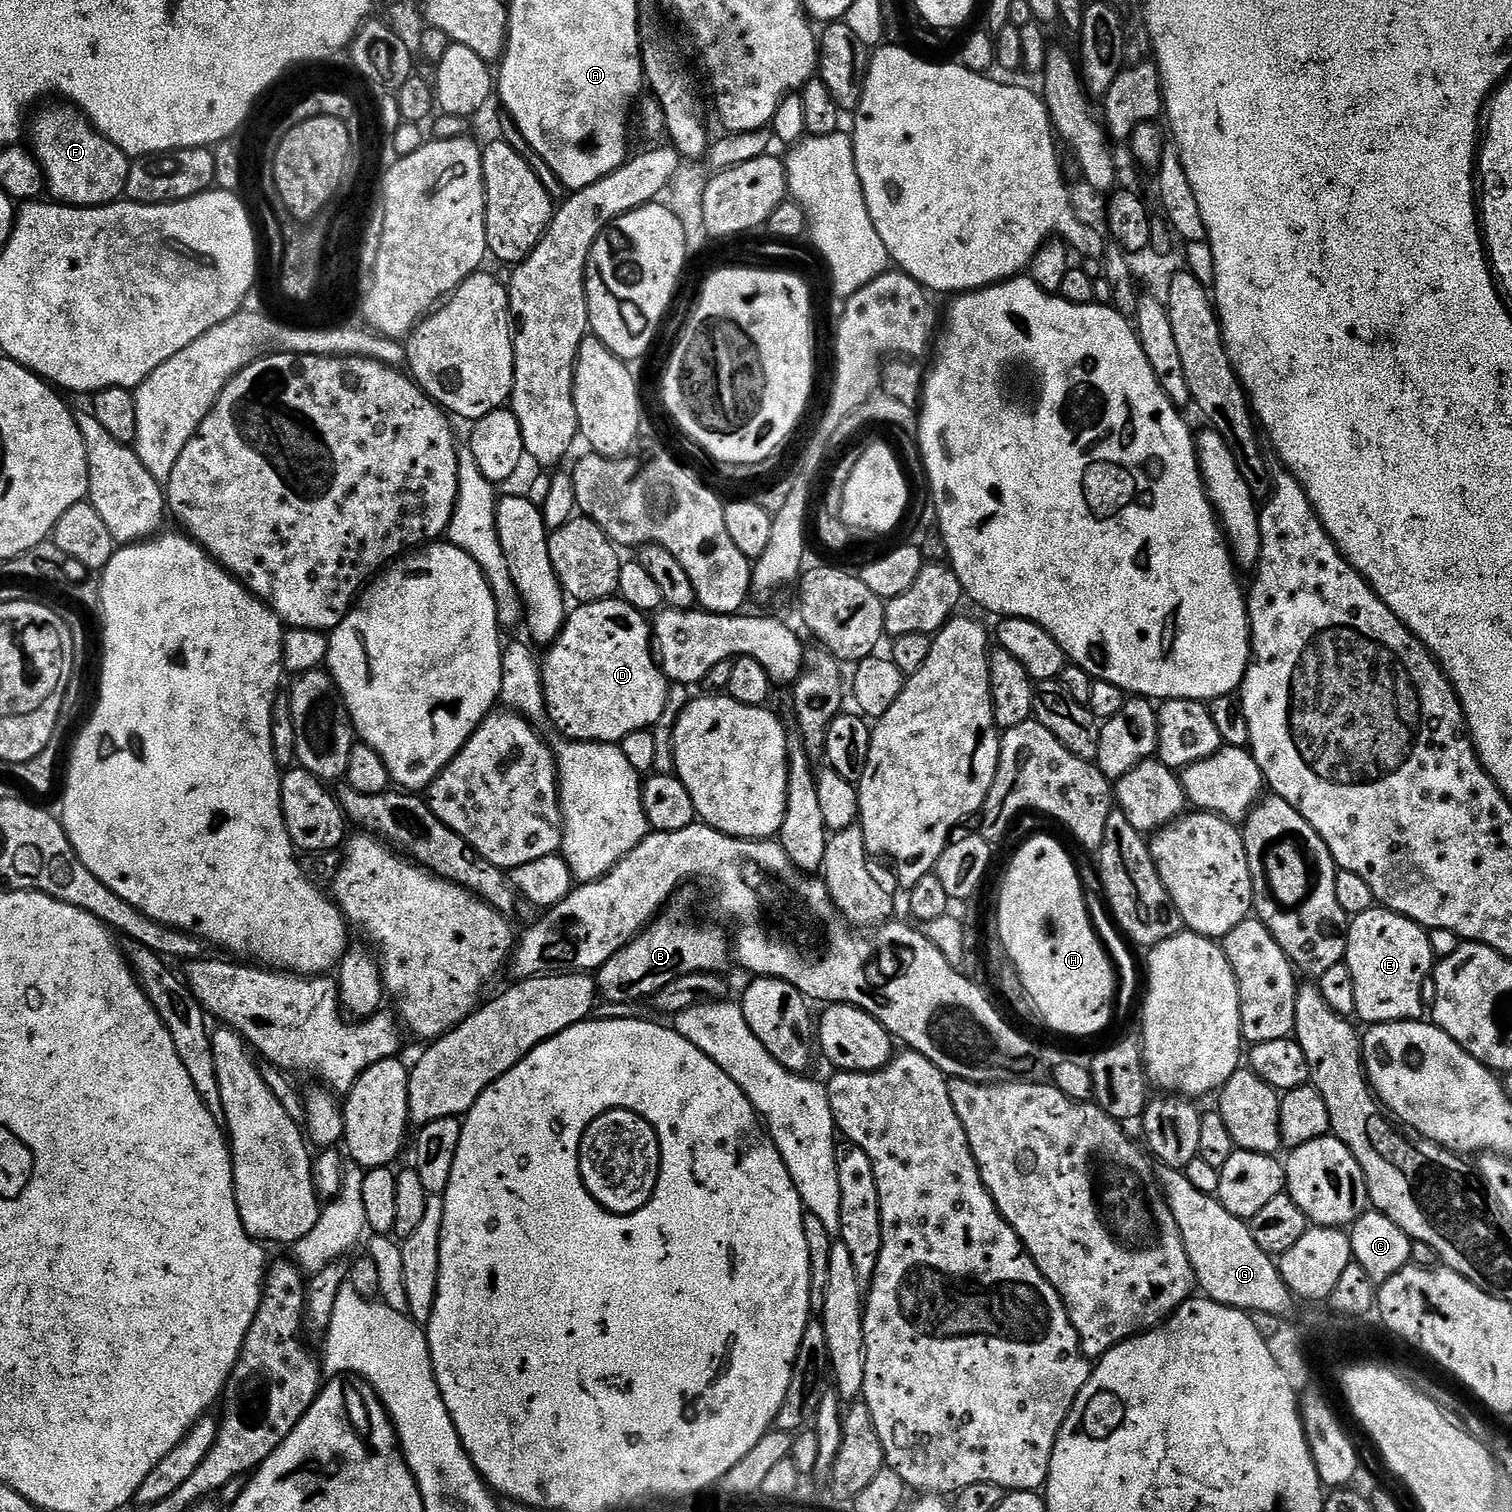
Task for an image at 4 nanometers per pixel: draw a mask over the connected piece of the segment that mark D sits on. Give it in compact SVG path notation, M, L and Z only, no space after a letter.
M619 598L580 604L567 613L564 628L556 641L542 656L540 682L544 686L544 706L547 719L552 719L561 737L569 740L589 740L599 744L614 744L634 730L651 729L668 708L670 681L664 675L654 655L654 636L645 613Z

